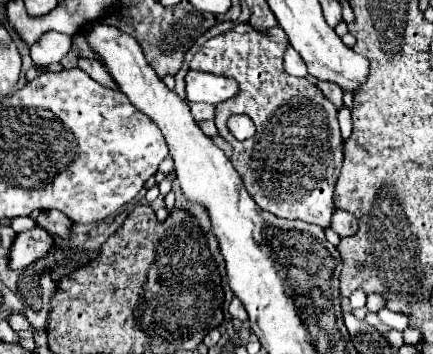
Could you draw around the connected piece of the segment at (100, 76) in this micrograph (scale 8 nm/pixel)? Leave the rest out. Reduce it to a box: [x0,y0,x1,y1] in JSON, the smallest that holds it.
[78,58,118,90]

